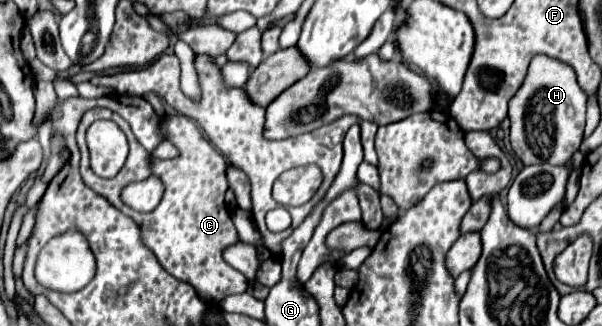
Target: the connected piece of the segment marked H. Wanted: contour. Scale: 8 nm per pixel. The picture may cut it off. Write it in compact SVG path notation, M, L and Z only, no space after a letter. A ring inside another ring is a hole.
M535 55L521 89L509 101L511 147L523 165L551 163L563 165L579 149L585 129L585 91L581 89L575 71L547 55ZM549 131L553 143L549 143Z

